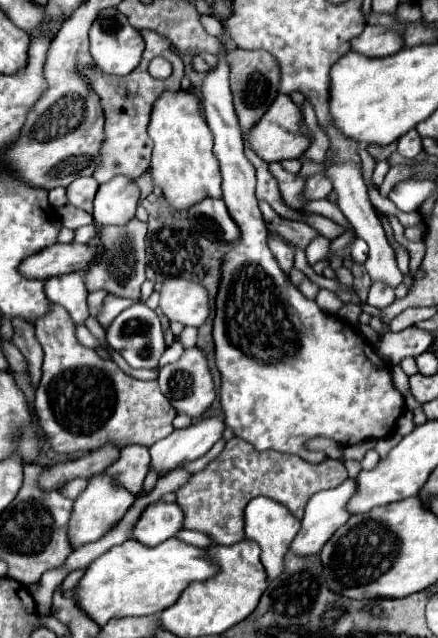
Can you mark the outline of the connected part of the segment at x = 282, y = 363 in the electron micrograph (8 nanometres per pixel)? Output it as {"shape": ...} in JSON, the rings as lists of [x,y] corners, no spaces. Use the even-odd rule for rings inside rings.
{"shape":[[[222,17],[224,33],[220,37],[222,51],[218,53],[218,63],[210,67],[202,83],[202,111],[206,123],[214,135],[214,155],[222,173],[222,193],[224,203],[240,227],[242,235],[234,249],[226,255],[222,265],[222,283],[216,297],[216,317],[214,317],[214,347],[216,347],[216,367],[222,375],[220,401],[224,409],[224,423],[234,431],[236,437],[252,443],[256,451],[280,451],[302,457],[308,463],[322,463],[326,453],[312,453],[304,449],[304,443],[312,437],[328,437],[342,447],[358,445],[366,439],[382,439],[394,433],[396,421],[404,411],[404,397],[394,387],[392,373],[386,361],[378,357],[374,347],[364,341],[354,327],[346,321],[320,311],[316,301],[306,299],[288,279],[288,275],[278,267],[272,251],[266,243],[266,225],[262,221],[258,201],[254,195],[256,171],[244,155],[242,129],[232,107],[230,95],[230,67],[226,63],[228,43],[232,41],[226,31],[228,17]]]}

